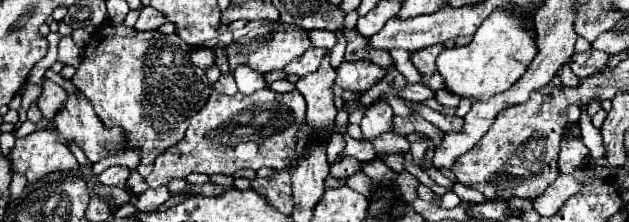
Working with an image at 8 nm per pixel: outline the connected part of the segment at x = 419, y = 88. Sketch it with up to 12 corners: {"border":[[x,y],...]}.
{"border":[[406,84],[402,100],[428,100],[434,96],[428,86]]}

